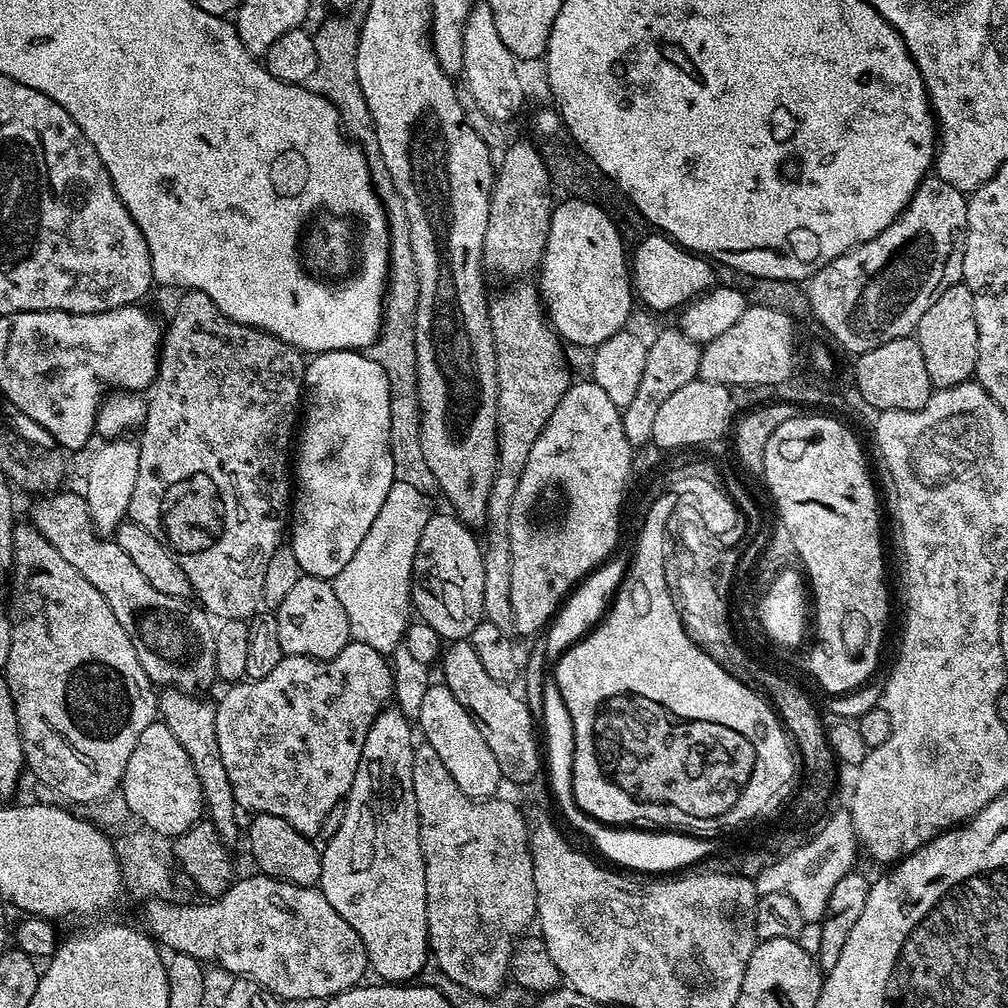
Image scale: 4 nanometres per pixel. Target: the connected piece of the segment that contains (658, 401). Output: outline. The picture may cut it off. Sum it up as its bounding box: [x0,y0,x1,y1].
[622,326,701,446]

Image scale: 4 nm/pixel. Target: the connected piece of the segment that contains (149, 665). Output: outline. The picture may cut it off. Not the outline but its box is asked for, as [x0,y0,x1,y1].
[30,491,217,694]

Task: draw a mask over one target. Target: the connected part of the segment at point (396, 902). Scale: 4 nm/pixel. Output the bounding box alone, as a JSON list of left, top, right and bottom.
[319,706,430,985]

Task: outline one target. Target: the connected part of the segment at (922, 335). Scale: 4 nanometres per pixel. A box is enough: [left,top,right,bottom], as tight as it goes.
[914,282,978,389]

